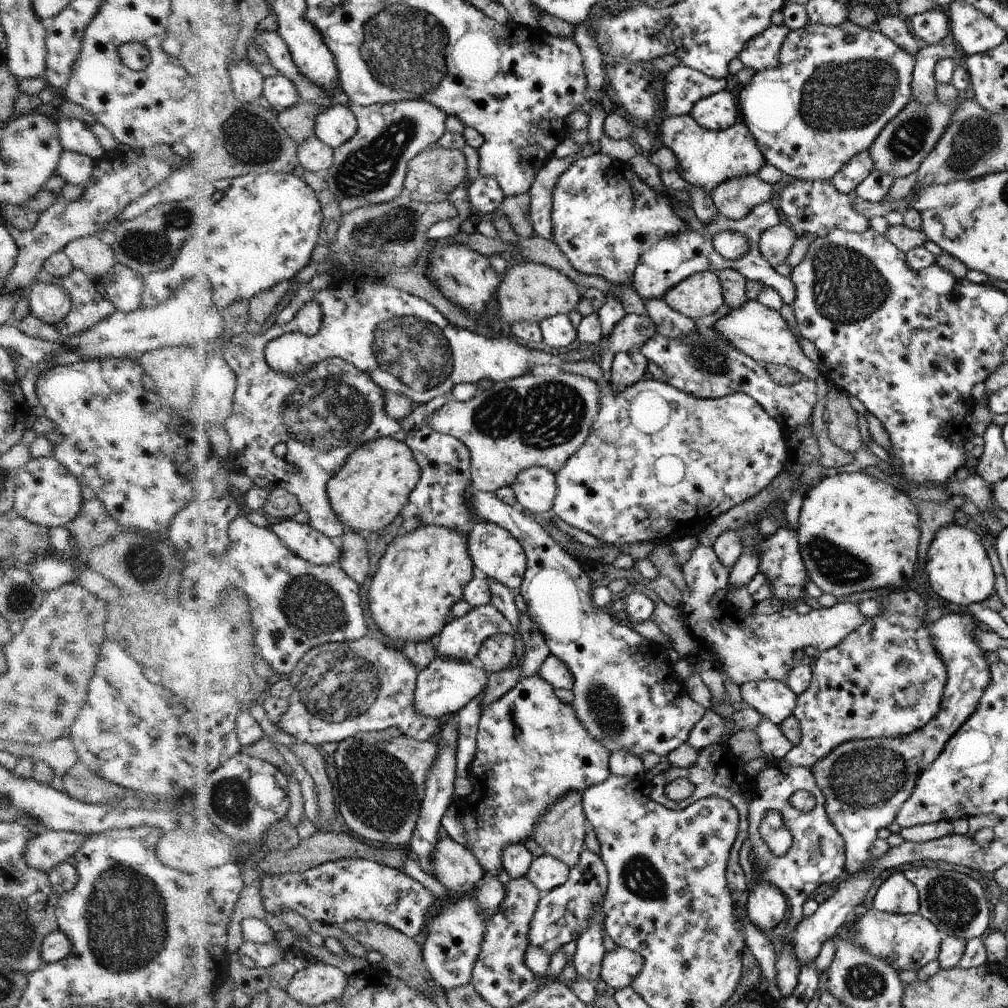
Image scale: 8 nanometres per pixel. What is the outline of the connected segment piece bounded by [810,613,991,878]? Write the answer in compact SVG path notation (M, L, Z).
M948 614L942 616L932 624L931 638L934 640L935 650L942 656L947 666L947 687L943 694L942 709L926 727L916 730L915 733L904 736L892 736L883 738L866 738L844 742L837 749L832 750L827 758L810 768L817 786L821 789L825 798L825 812L831 824L838 830L845 843L845 873L848 878L862 876L868 872L874 862L870 848L877 838L878 831L887 828L898 816L899 810L911 798L915 786L925 769L928 769L939 758L947 743L967 723L968 718L975 714L987 687L991 683L991 666L986 662L985 651L976 642L972 632L980 626L972 615Z

